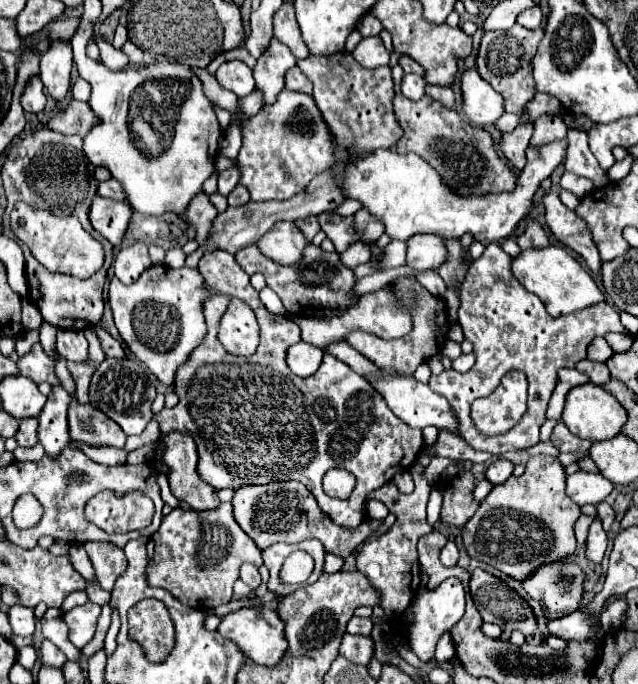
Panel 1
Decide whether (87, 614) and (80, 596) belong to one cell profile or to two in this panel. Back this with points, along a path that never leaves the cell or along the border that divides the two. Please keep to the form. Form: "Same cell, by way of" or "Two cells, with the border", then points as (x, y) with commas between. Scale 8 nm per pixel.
Two cells, with the border (62, 614), (69, 612), (75, 607), (85, 605), (89, 602)

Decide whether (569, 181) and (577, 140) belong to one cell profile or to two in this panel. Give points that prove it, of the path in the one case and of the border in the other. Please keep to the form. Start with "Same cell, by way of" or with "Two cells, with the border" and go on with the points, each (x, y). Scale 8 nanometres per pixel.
Two cells, with the border (566, 172), (575, 173), (580, 177), (590, 179), (590, 181), (592, 181), (593, 183), (593, 188)

